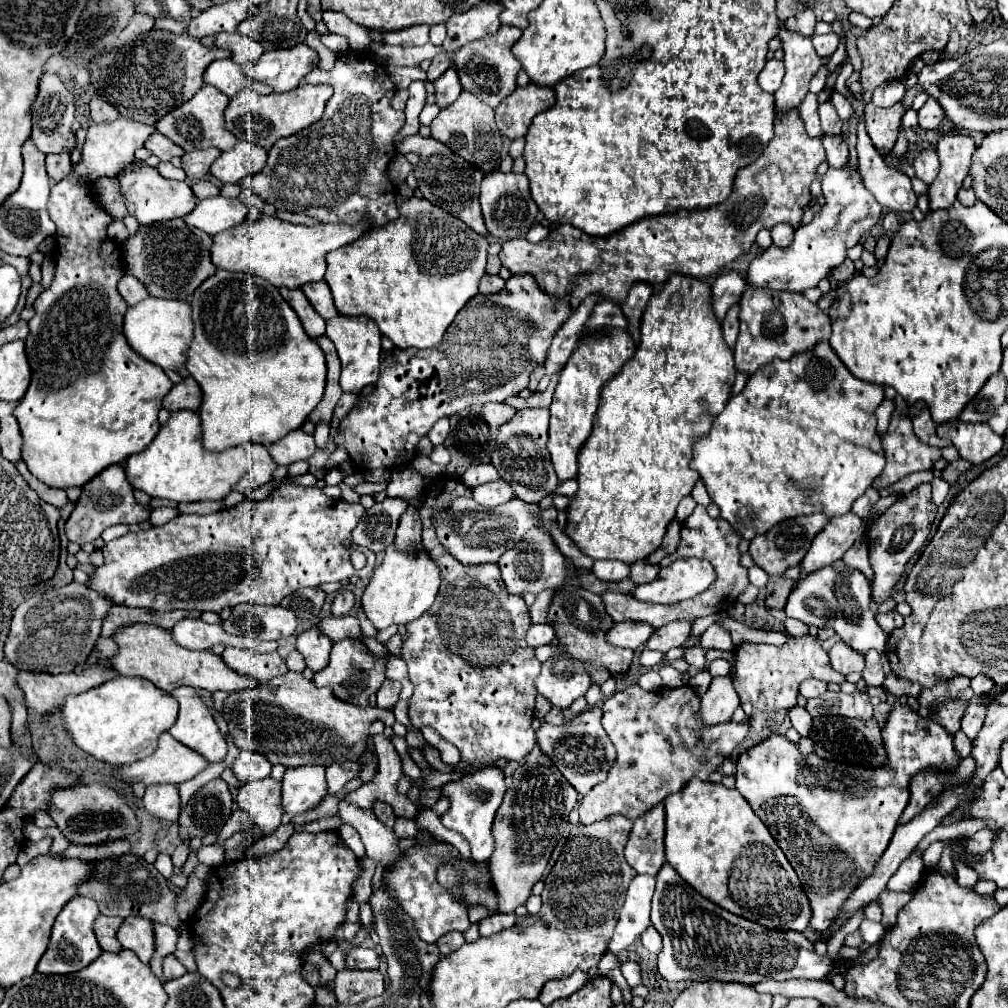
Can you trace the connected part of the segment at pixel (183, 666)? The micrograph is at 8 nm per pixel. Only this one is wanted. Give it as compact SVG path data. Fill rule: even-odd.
M133 623L123 625L113 633L113 639L117 641L117 655L109 659L109 667L115 669L119 675L139 675L149 679L155 687L163 691L173 691L177 687L199 687L207 691L241 691L247 687L257 687L259 683L255 679L247 679L241 675L235 675L221 657L213 655L211 651L191 651L185 647L179 647L167 629L147 625L147 623Z

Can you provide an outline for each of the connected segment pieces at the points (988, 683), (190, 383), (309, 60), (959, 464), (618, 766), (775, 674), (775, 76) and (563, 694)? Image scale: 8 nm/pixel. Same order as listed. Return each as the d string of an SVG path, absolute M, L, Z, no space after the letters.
M977 675L977 677L973 677L973 679L971 679L971 689L973 689L973 691L975 691L975 695L979 695L979 697L987 695L993 687L995 687L995 685L993 685L993 681L991 681L989 677L985 677L985 675Z
M185 377L181 383L173 385L173 389L163 397L163 407L167 411L179 409L199 409L201 405L201 389L193 377Z
M303 43L291 49L265 51L253 65L253 79L273 87L277 93L285 93L295 89L317 61L317 53Z
M957 459L957 461L951 461L943 471L941 471L941 477L949 483L949 485L953 485L955 481L957 481L957 477L963 473L963 471L967 471L971 465L967 463L967 461L963 461L963 459Z
M629 685L623 691L613 693L603 703L603 729L613 741L617 749L617 759L609 769L605 781L597 783L579 805L579 821L583 825L591 825L607 815L625 815L631 821L643 815L647 809L663 801L667 795L681 791L689 779L699 777L703 781L733 753L733 749L745 739L747 725L737 725L733 721L721 723L717 727L703 727L693 713L699 709L699 697L689 685L681 685L677 689L659 689L659 691L643 691L639 685Z
M803 635L789 637L781 647L759 643L737 645L733 649L735 663L727 677L731 677L739 701L751 703L759 711L789 711L797 705L797 689L805 679L813 677L825 683L845 683L845 677L831 667L829 655L821 643L819 637Z
M769 59L767 65L763 67L763 71L759 73L759 85L761 85L761 89L767 91L767 93L775 93L781 87L783 71L785 71L783 61Z
M557 651L541 663L541 673L535 679L537 693L557 709L569 709L571 703L585 695L589 687L591 677L587 675L583 663L565 651Z

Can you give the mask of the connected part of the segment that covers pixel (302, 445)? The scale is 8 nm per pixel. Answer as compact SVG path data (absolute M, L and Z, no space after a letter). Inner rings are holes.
M291 431L291 435L285 435L285 439L279 439L279 443L273 443L269 447L269 455L277 465L291 465L299 459L309 459L315 453L317 445L311 435L299 431Z

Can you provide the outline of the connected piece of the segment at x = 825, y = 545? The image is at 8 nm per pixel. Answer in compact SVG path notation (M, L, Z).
M849 511L847 515L835 517L831 519L821 531L819 535L813 537L811 547L801 563L801 577L805 577L807 573L829 565L837 559L843 557L843 553L861 537L861 519Z

